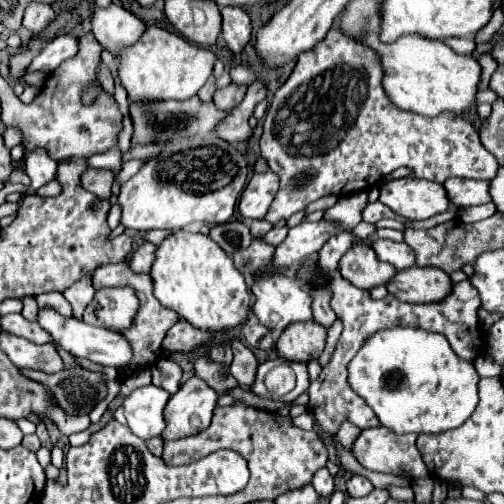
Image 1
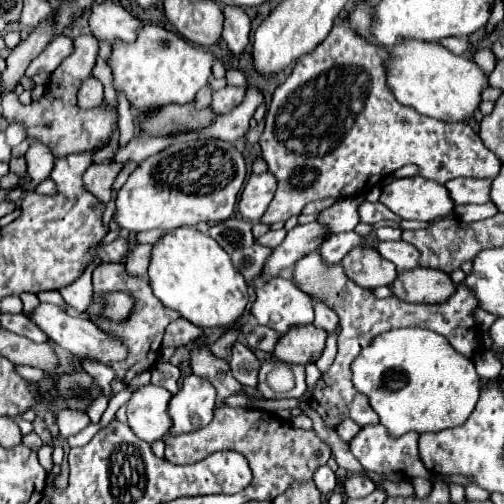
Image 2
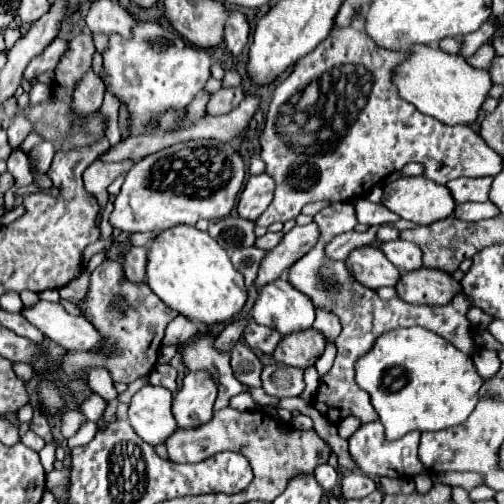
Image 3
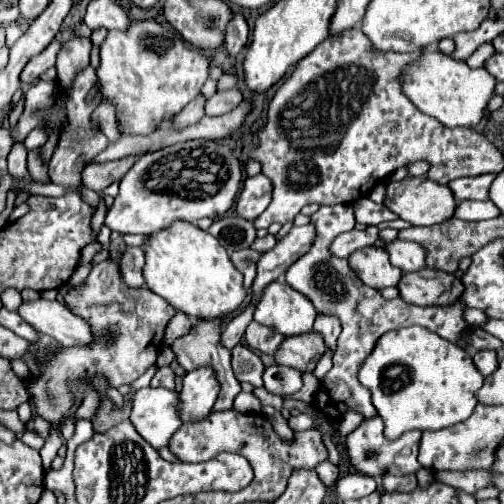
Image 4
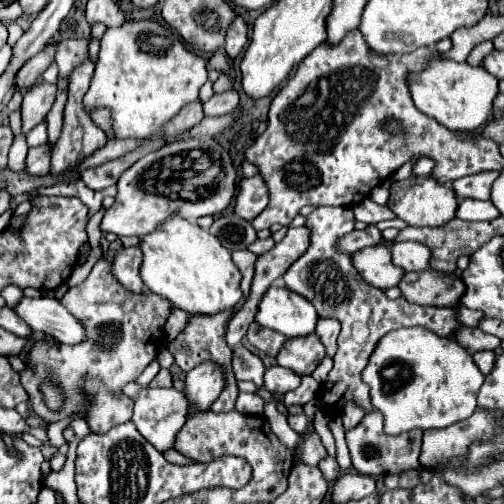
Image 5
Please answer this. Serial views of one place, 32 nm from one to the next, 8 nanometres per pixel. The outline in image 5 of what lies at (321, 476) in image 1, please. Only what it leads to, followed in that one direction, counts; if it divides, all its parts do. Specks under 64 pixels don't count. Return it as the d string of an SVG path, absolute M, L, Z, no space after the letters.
M326 456L324 460L320 460L318 466L320 466L320 470L322 470L322 474L324 474L324 478L328 482L332 482L332 480L336 480L340 476L340 466L338 466L336 458L332 458L332 456Z

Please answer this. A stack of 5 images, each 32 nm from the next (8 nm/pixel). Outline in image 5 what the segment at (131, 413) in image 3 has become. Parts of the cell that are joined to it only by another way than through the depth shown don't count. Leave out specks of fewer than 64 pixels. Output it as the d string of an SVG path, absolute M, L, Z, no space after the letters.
M142 388L142 392L136 396L136 406L134 406L134 416L132 422L136 424L138 432L160 452L172 450L176 442L176 434L186 422L186 410L188 410L188 400L182 392L176 388Z

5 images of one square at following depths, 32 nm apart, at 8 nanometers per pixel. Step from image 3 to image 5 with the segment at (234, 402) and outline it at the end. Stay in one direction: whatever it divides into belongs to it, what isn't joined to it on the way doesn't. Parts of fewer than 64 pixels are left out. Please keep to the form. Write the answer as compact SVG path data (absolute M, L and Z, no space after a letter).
M238 394L238 400L236 400L236 410L240 414L246 414L246 416L264 416L264 398L260 398L258 394Z

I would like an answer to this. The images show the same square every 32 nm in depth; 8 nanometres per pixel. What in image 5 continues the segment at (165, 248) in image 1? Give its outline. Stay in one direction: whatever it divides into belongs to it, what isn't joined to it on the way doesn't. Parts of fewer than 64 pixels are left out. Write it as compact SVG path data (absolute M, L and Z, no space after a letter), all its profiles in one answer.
M170 216L160 224L156 232L150 232L140 242L142 266L140 278L146 288L158 296L164 296L172 306L188 314L216 314L226 308L234 308L242 300L240 270L230 258L230 252L202 230L180 216Z

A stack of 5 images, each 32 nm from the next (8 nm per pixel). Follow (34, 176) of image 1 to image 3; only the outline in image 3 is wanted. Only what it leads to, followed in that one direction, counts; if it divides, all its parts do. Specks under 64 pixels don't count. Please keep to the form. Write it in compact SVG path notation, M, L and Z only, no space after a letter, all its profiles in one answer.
M42 142L38 146L34 146L30 152L28 152L30 158L34 158L34 164L38 166L40 172L48 172L50 168L50 162L54 158L54 146L52 142Z

